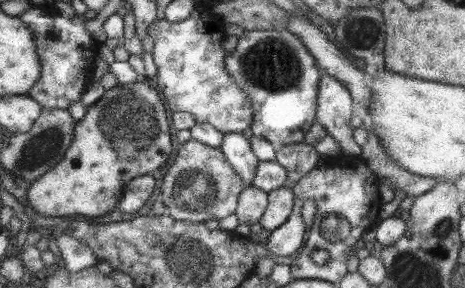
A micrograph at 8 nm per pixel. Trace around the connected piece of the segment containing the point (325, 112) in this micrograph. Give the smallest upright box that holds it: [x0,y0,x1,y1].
[316,75,360,157]

